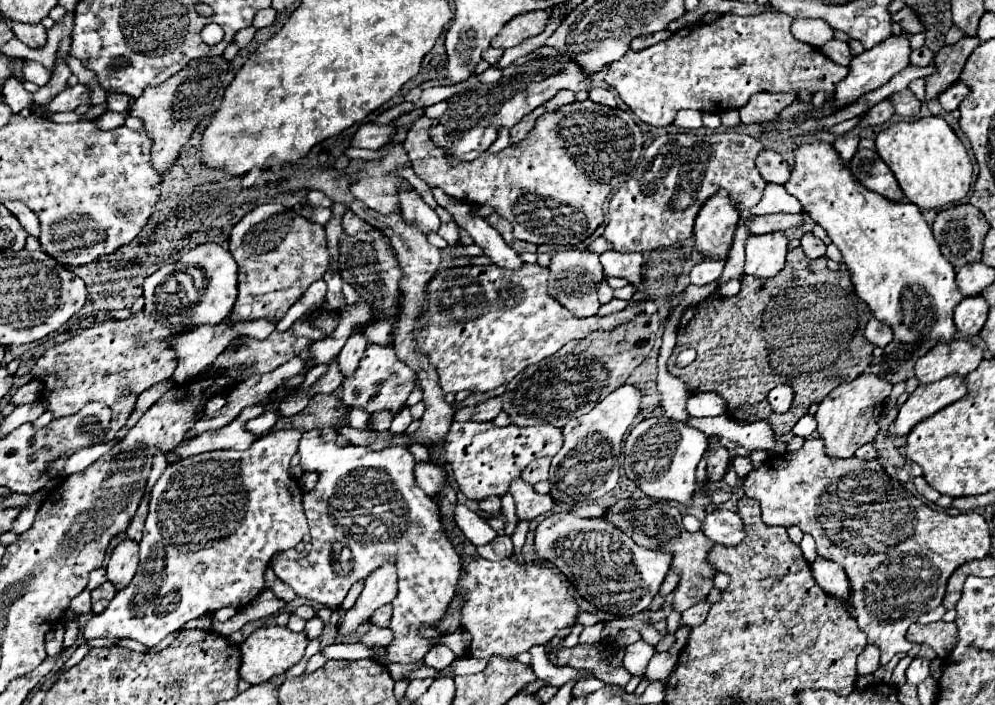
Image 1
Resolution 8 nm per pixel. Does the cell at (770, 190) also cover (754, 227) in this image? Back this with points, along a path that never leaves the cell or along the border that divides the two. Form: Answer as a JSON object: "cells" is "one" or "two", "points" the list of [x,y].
{"cells":"two","points":[[750,216],[772,215],[775,213],[799,214],[803,212]]}

